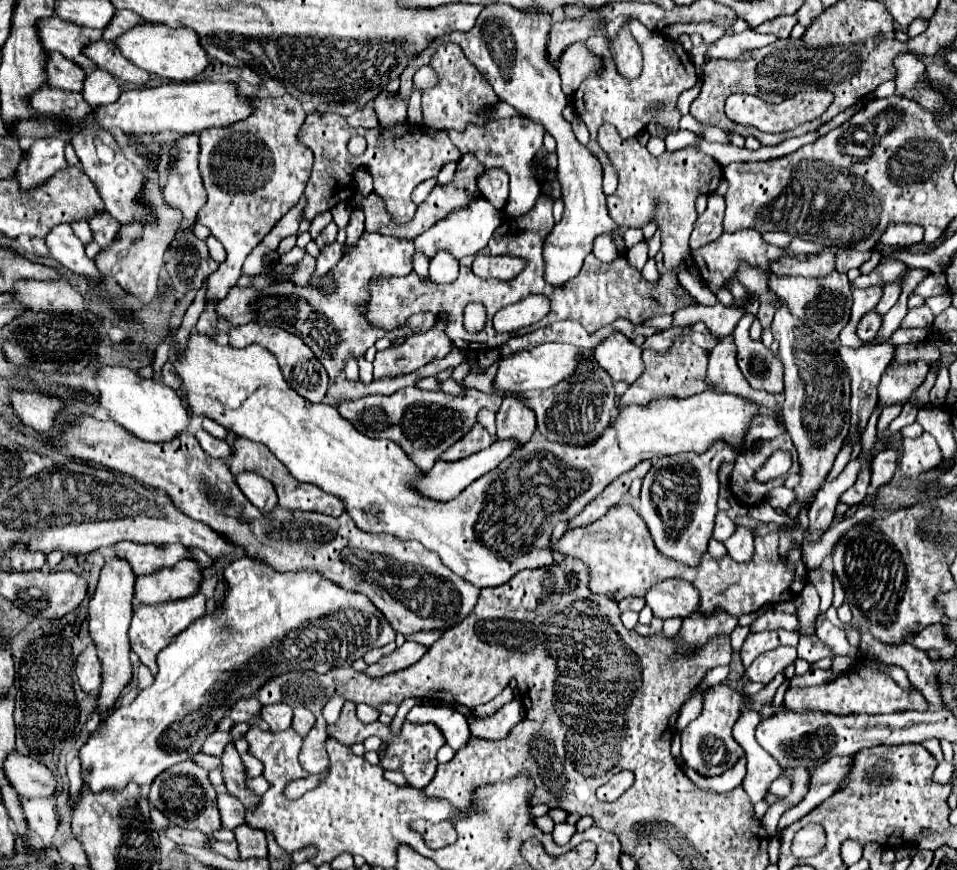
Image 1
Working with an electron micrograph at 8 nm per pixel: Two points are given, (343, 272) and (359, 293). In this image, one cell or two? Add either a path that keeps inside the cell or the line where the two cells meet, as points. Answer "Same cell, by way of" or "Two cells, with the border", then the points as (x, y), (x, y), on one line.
Same cell, by way of (348, 283)

